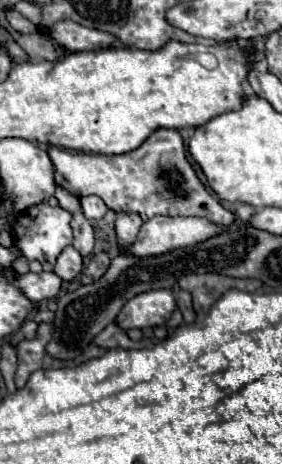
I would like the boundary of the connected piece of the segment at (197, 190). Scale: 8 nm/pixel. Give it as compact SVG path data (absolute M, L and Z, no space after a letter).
M158 128L150 138L136 150L120 156L102 154L80 154L64 148L48 150L52 164L56 168L56 184L70 194L82 198L96 194L114 212L138 212L142 220L152 216L196 216L206 218L220 226L230 226L234 214L226 210L200 182L192 164L186 160L184 142L178 130Z

